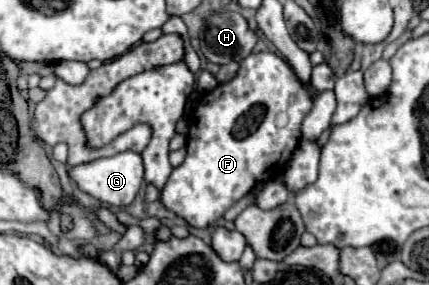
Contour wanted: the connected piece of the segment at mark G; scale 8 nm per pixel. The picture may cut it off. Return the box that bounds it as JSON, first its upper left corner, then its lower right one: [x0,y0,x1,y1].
[69,151,143,207]

